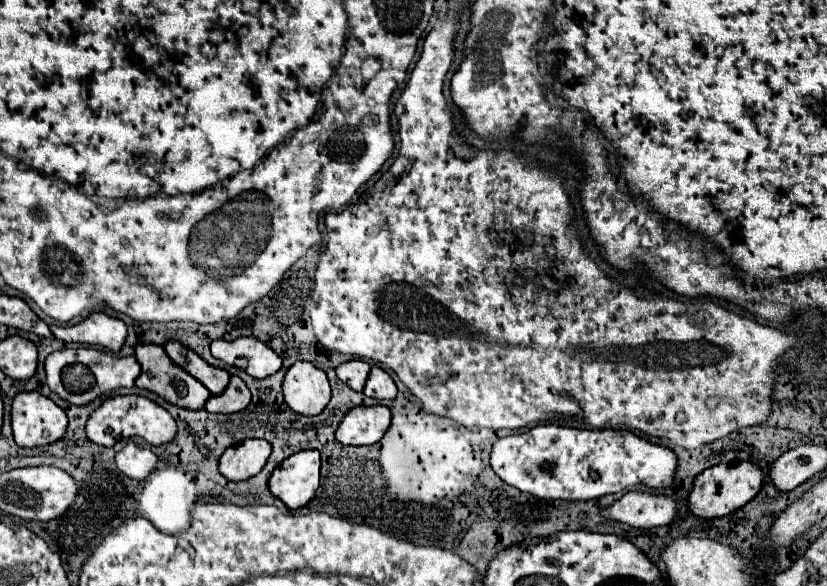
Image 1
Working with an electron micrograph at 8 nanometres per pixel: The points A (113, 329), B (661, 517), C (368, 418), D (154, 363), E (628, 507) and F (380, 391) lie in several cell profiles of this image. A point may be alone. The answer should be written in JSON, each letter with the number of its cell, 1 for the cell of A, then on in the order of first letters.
{"A":1,"B":2,"C":3,"D":4,"E":2,"F":5}

